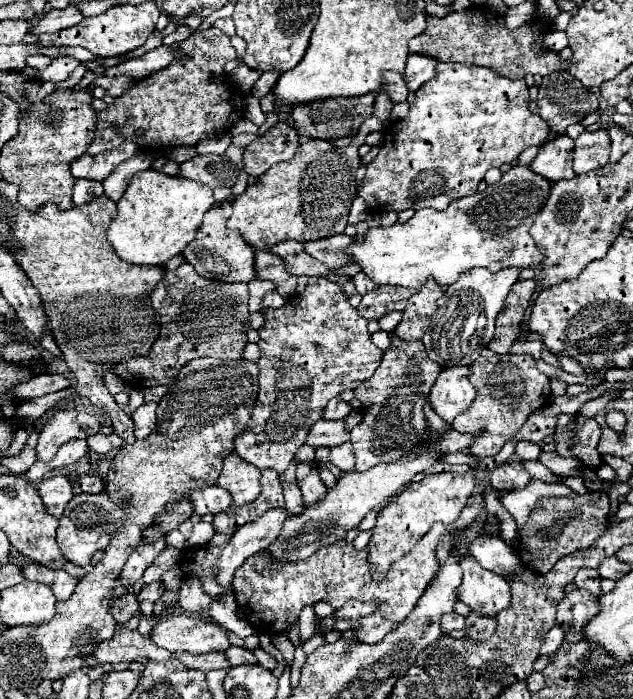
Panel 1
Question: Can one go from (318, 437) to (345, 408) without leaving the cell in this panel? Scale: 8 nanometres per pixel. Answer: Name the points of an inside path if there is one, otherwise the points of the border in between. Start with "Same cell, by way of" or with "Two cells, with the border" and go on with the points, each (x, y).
Two cells, with the border (323, 418), (330, 420), (345, 420)

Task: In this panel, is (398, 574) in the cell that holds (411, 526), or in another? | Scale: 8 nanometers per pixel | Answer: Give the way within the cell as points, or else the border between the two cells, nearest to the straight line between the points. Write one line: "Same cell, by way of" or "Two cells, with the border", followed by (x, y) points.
Two cells, with the border (366, 548), (372, 576), (376, 580), (381, 580), (388, 573), (389, 567), (397, 559), (403, 558), (403, 555), (406, 555), (435, 523), (451, 524)

